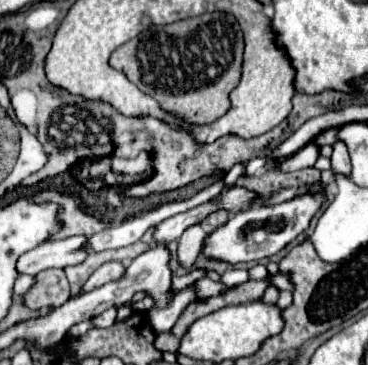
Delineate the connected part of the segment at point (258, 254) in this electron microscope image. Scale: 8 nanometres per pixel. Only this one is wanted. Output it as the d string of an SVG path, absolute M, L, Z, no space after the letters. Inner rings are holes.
M298 195L286 203L264 207L254 205L248 209L238 211L230 217L226 225L220 225L212 231L212 235L204 241L204 255L210 259L220 259L228 263L242 263L242 261L258 261L278 253L286 247L292 239L296 239L310 223L312 215L318 211L326 197L324 195Z

